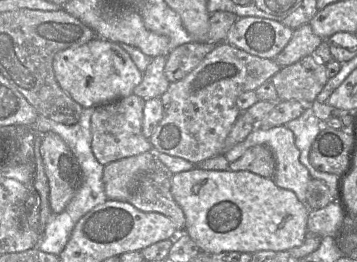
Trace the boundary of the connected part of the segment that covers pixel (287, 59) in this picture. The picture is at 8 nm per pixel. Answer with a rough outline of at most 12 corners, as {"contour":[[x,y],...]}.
{"contour":[[310,23],[293,31],[274,60],[280,67],[314,55],[322,41]]}

